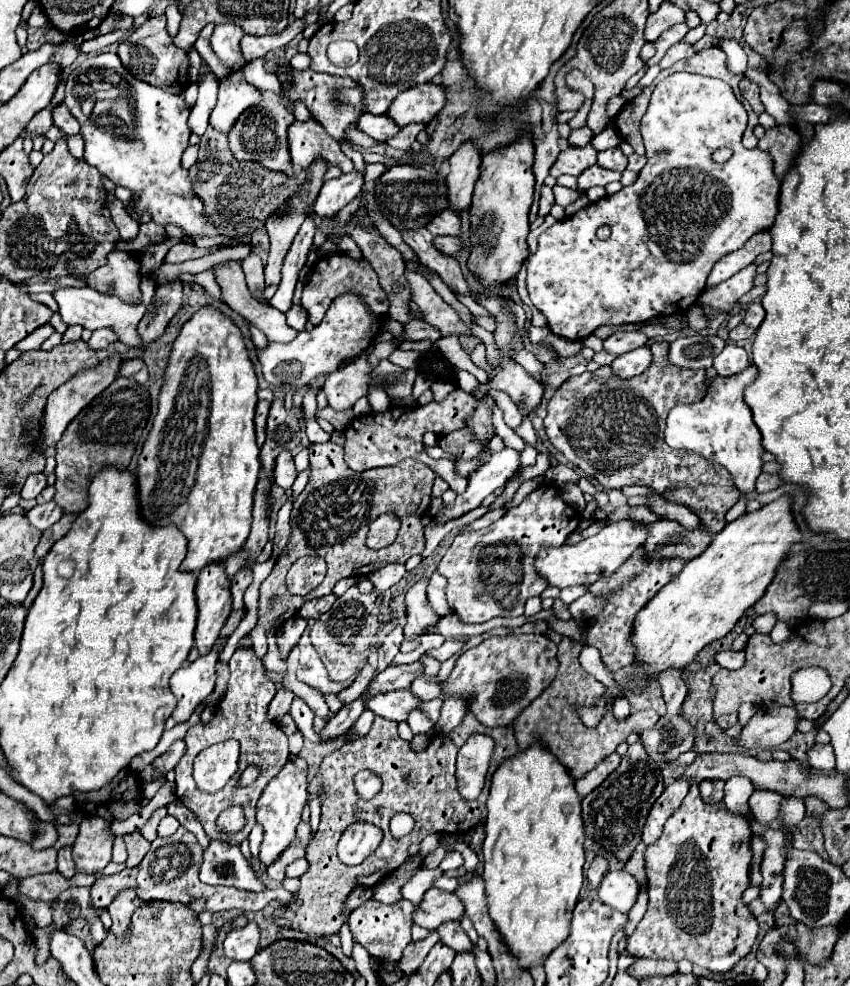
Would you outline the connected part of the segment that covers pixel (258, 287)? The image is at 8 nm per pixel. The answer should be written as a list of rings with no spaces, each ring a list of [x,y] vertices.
[[[250,253],[246,259],[242,259],[242,269],[246,273],[246,283],[254,299],[260,299],[260,295],[264,293],[264,267],[260,257]]]

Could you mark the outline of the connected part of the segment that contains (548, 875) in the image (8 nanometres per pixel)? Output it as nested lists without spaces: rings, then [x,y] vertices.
[[[532,743],[532,747],[522,753],[508,757],[492,775],[490,797],[486,801],[488,819],[482,851],[488,909],[496,929],[502,933],[510,951],[518,957],[522,969],[544,963],[544,957],[568,937],[572,911],[582,889],[584,823],[580,813],[580,795],[574,783],[576,781],[568,775],[568,769],[544,747],[544,743]]]

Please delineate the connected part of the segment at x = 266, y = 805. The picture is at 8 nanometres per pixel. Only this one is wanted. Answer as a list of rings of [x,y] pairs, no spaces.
[[[298,755],[290,757],[276,779],[272,779],[272,783],[268,783],[268,787],[262,791],[256,805],[256,821],[264,829],[264,841],[260,845],[260,861],[264,865],[270,865],[290,843],[296,841],[296,825],[300,823],[300,815],[308,797],[308,763]]]

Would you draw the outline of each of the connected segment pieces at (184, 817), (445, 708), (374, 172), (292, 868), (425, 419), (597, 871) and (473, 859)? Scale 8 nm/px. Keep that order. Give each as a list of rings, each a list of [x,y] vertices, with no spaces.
[[[170,803],[170,805],[168,805],[168,815],[174,815],[174,817],[180,821],[182,827],[186,827],[188,831],[192,831],[192,833],[198,837],[198,843],[200,843],[202,847],[208,847],[210,839],[208,839],[208,835],[204,833],[200,821],[194,817],[194,813],[192,813],[188,807],[184,807],[182,803]]]
[[[448,697],[442,706],[442,715],[436,723],[438,731],[452,731],[460,725],[460,721],[464,721],[466,715],[466,703],[460,697]]]
[[[370,163],[370,165],[366,165],[366,171],[364,171],[364,179],[366,179],[366,183],[370,185],[378,175],[382,175],[386,171],[386,165],[384,163]]]
[[[299,858],[286,868],[286,877],[301,877],[308,869],[308,862],[305,858]]]
[[[462,389],[452,391],[444,401],[436,403],[428,403],[416,409],[400,409],[400,407],[390,407],[386,413],[370,413],[364,417],[358,417],[350,423],[350,427],[344,431],[346,437],[346,445],[344,445],[344,459],[346,465],[354,471],[366,471],[372,467],[388,467],[388,465],[396,465],[406,457],[412,459],[420,459],[422,463],[426,463],[428,467],[434,469],[436,475],[444,477],[450,485],[450,489],[460,495],[464,493],[468,484],[468,477],[460,477],[456,473],[456,465],[452,461],[446,459],[430,459],[424,453],[424,445],[422,445],[422,435],[426,431],[432,431],[436,435],[447,435],[460,427],[464,427],[466,417],[472,413],[472,409],[476,407],[476,399],[470,393],[464,393]]]
[[[596,857],[588,869],[588,889],[598,889],[600,885],[600,879],[604,877],[606,873],[606,859],[604,857]]]
[[[458,843],[458,847],[456,847],[460,853],[462,853],[462,857],[464,857],[464,869],[466,871],[476,871],[476,865],[478,865],[478,857],[476,857],[476,853],[470,849],[470,845],[466,845],[466,843]]]

